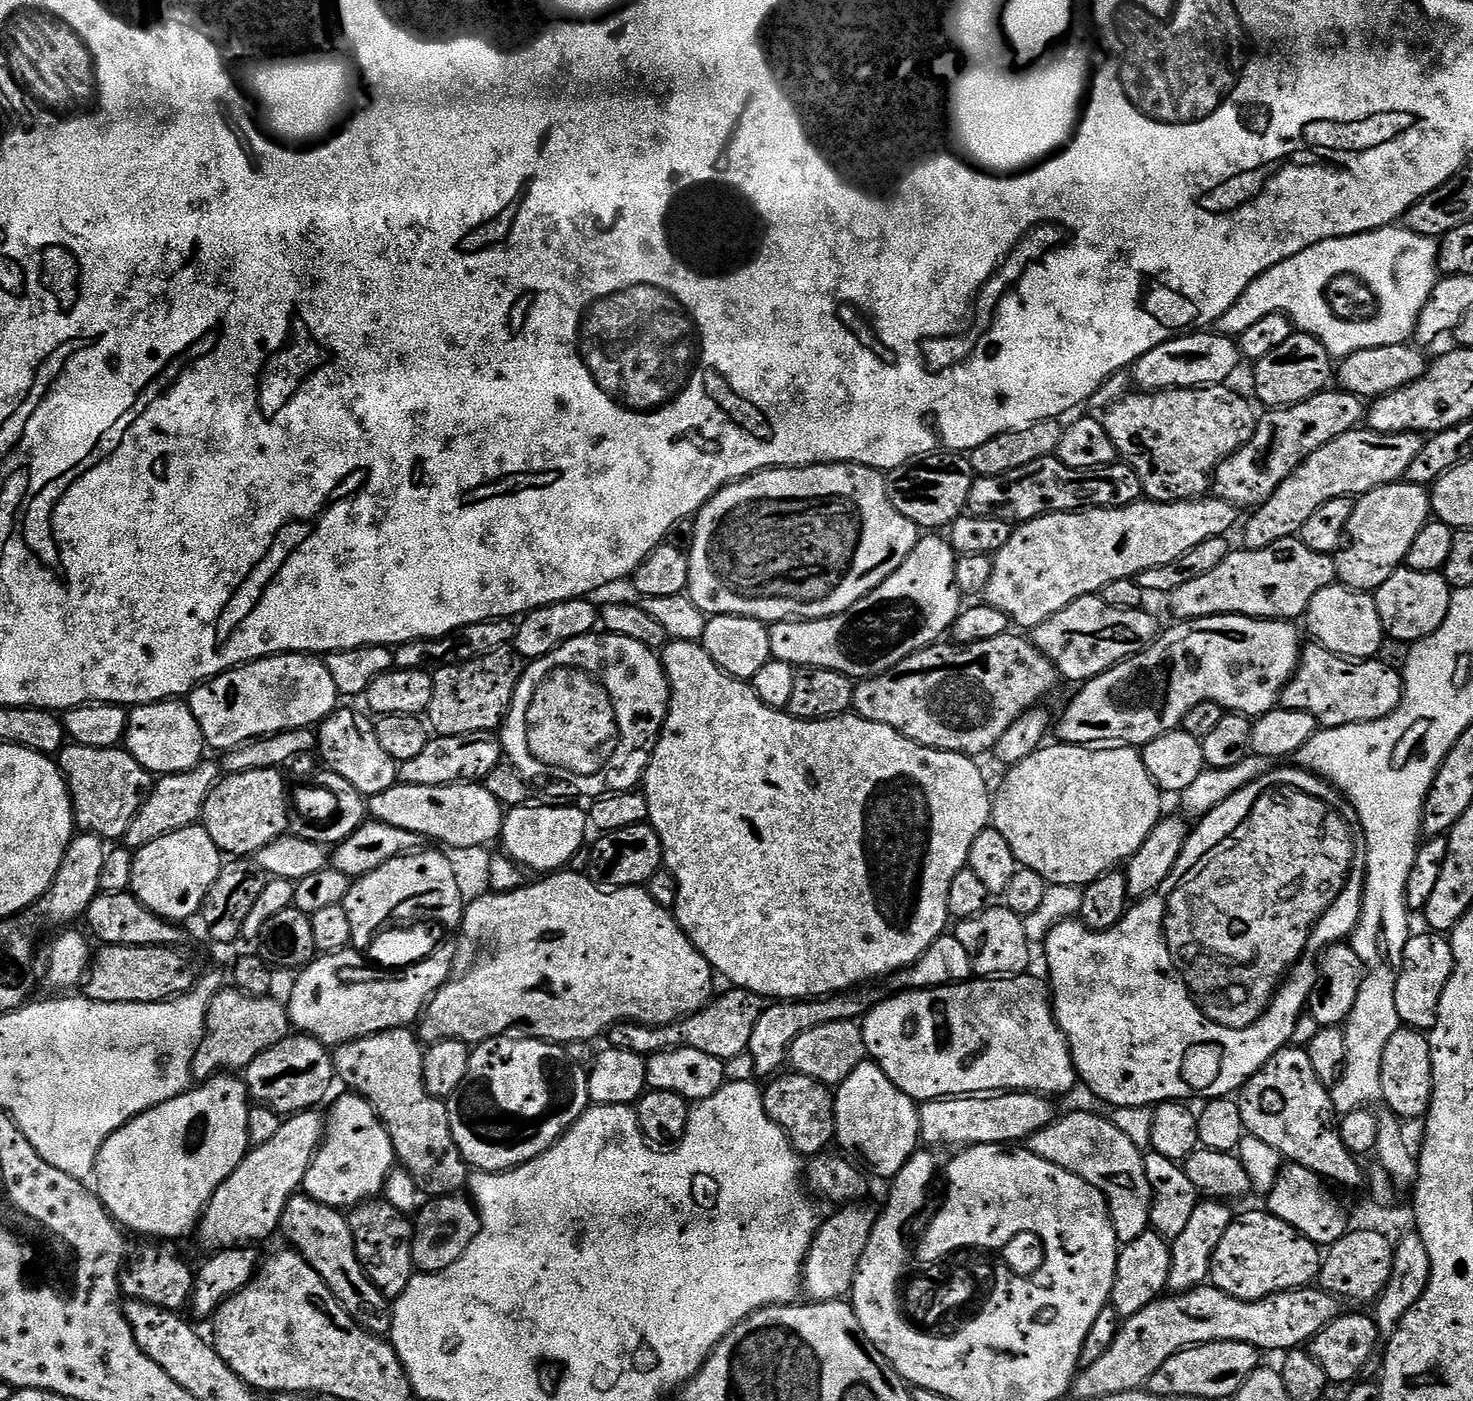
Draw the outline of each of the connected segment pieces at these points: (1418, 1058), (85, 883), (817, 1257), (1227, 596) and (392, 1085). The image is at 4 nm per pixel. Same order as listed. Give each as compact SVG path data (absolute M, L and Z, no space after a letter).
M1402 1026L1390 1034L1386 1050L1382 1050L1380 1096L1386 1107L1401 1121L1427 1117L1432 1101L1432 1045L1423 1031Z
M92 832L73 835L51 890L34 905L30 916L33 916L38 923L49 924L52 928L57 927L56 929L71 925L68 923L78 919L79 916L81 919L87 913L90 902L94 902L94 898L101 893L102 862L106 862L106 842L103 838Z
M860 1202L840 1206L829 1220L825 1219L807 1249L802 1265L802 1288L809 1292L813 1301L839 1300L852 1291L852 1279L856 1276L856 1267L860 1255L864 1253L866 1242L872 1233L874 1212Z
M1299 538L1274 542L1274 546L1266 546L1266 550L1249 552L1247 550L1229 551L1220 565L1210 570L1210 574L1202 574L1202 578L1193 578L1178 586L1178 590L1167 593L1168 608L1176 615L1177 621L1201 620L1211 616L1249 616L1255 620L1287 620L1296 622L1305 615L1310 600L1318 590L1337 583L1336 562L1327 552L1315 552L1310 546L1303 544Z
M411 1027L391 1028L335 1045L332 1067L345 1089L361 1096L384 1123L396 1151L399 1167L414 1178L425 1197L455 1196L470 1179L470 1166L462 1158L450 1130L447 1103L426 1090L422 1078L425 1049Z

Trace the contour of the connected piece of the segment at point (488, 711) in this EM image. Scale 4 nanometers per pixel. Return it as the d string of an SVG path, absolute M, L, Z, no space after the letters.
M512 646L488 652L476 660L467 660L465 664L435 669L432 672L434 694L430 698L430 706L426 713L426 720L431 731L436 736L461 736L475 732L495 733L503 725L504 717L508 715L508 708L512 704L516 687L524 670L525 665L522 663L522 657L516 653L515 647Z

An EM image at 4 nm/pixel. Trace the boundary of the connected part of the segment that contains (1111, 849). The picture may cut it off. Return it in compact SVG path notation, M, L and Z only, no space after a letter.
M1055 743L1041 746L1030 758L1005 771L1008 773L1000 789L994 792L990 824L1010 842L1019 867L1042 874L1049 885L1079 888L1132 859L1142 842L1146 842L1150 830L1162 819L1162 790L1146 770L1143 755L1135 747Z

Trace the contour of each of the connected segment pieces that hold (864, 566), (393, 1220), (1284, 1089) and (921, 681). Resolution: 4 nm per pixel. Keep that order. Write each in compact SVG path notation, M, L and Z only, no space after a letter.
M811 464L805 468L766 468L762 472L756 472L753 476L745 476L743 480L734 480L724 488L719 488L714 495L708 499L706 503L696 513L694 519L694 542L692 550L688 553L688 565L690 566L690 578L688 579L687 595L694 602L694 606L701 608L708 616L749 616L755 620L765 622L779 622L782 620L790 620L799 618L802 620L823 620L825 616L837 616L840 612L846 612L854 606L854 602L858 602L866 594L873 592L890 574L894 574L894 570L898 570L898 566L902 566L902 562L914 550L918 539L918 529L914 522L910 522L902 514L898 514L898 510L894 510L894 506L888 497L888 491L884 485L885 477L881 475L875 468L867 468L865 464Z
M383 1198L356 1205L347 1213L350 1234L354 1238L356 1257L365 1274L386 1298L395 1298L404 1293L414 1275L411 1260L413 1221L405 1213L394 1210Z
M1285 1046L1277 1050L1244 1083L1238 1093L1238 1103L1245 1129L1254 1138L1266 1142L1266 1146L1274 1146L1285 1161L1304 1166L1325 1181L1344 1188L1365 1183L1365 1173L1360 1173L1361 1161L1346 1150L1340 1137L1338 1113L1332 1105L1329 1085L1314 1074L1314 1065L1303 1047Z
M1005 634L973 644L937 642L910 654L898 666L886 670L868 680L856 684L852 707L855 715L882 726L898 730L906 738L927 748L943 752L963 752L965 756L979 757L979 752L991 753L998 738L1010 730L1010 726L1055 680L1055 666L1032 644L1031 639Z

